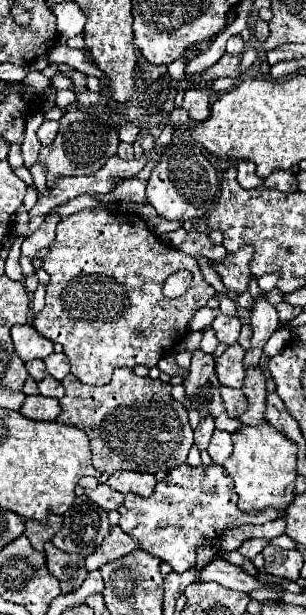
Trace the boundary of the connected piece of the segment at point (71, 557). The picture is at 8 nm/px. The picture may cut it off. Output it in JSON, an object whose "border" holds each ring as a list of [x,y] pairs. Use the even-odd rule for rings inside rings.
{"border":[[[46,542],[44,552],[46,552],[50,574],[60,580],[62,594],[76,590],[84,582],[84,578],[88,574],[84,568],[84,556],[62,552],[52,542]]]}

